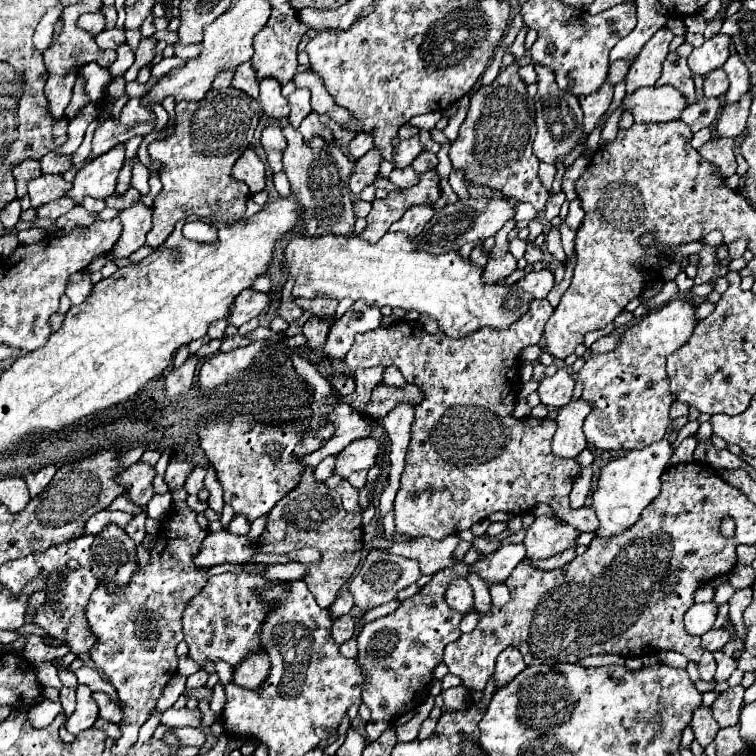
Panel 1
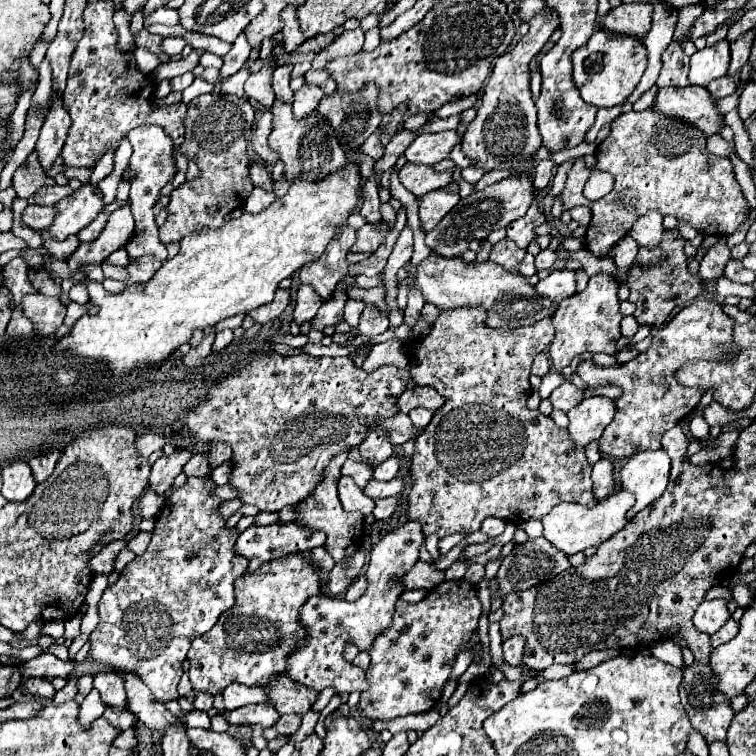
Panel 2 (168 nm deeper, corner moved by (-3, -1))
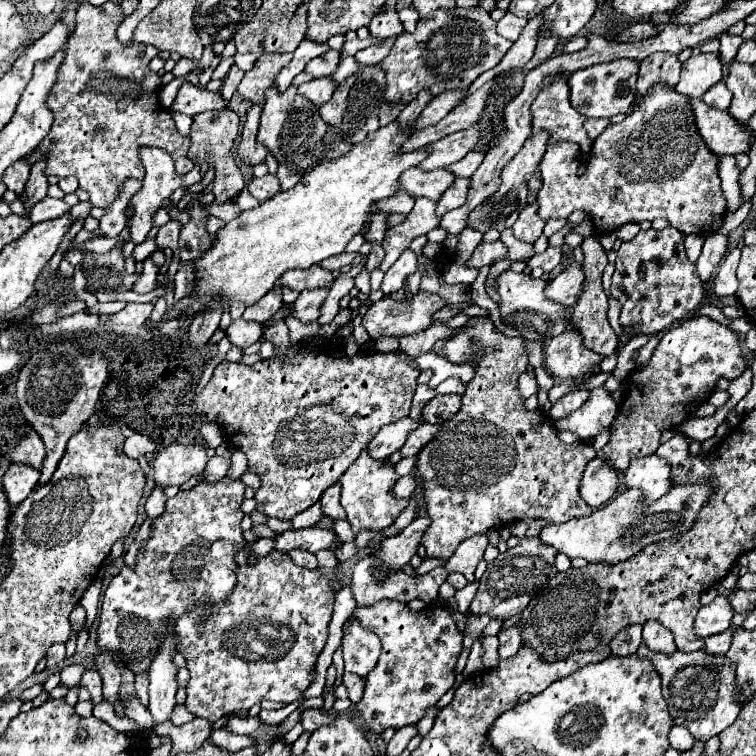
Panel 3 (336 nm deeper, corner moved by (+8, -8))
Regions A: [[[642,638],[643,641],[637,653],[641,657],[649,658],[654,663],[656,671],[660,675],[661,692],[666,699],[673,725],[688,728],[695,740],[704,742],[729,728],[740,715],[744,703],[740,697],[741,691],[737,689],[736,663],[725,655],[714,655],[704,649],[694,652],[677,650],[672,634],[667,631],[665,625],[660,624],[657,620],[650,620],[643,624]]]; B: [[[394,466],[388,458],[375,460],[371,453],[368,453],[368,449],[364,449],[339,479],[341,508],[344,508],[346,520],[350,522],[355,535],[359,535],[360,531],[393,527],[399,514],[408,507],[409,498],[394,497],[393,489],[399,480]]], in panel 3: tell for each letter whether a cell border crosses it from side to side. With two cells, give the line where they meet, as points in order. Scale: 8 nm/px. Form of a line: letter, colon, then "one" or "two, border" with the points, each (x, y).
A: two, border (643, 640), (654, 651), (671, 653), (676, 648)
B: one

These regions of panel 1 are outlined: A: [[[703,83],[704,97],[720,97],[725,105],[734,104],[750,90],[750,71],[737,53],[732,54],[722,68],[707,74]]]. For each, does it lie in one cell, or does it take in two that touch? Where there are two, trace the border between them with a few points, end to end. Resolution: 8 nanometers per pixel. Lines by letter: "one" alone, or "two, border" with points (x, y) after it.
A: two, border (722, 68), (728, 81), (727, 89), (722, 97)

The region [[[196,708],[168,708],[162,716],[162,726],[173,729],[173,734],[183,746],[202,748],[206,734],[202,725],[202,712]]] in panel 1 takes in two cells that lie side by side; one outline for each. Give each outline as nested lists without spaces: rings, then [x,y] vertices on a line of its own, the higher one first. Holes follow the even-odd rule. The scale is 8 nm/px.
[[[168,708],[164,711],[162,716],[162,726],[167,728],[181,728],[181,727],[203,727],[202,725],[202,712],[196,708],[190,710],[190,708]]]
[[[203,727],[174,728],[173,734],[183,746],[202,748],[202,745],[206,742],[206,734]]]

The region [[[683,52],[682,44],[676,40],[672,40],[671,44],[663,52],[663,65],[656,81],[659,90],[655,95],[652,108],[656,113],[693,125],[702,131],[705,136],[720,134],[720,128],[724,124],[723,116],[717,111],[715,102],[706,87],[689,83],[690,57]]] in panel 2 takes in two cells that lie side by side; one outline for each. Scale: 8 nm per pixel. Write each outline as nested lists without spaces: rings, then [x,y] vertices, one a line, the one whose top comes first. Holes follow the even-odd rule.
[[[672,40],[671,44],[663,52],[663,65],[656,81],[657,87],[673,86],[683,88],[690,85],[688,81],[690,57],[683,52],[682,44]]]
[[[691,84],[683,88],[663,87],[659,88],[654,100],[654,112],[685,121],[705,136],[720,134],[724,119],[706,87]]]

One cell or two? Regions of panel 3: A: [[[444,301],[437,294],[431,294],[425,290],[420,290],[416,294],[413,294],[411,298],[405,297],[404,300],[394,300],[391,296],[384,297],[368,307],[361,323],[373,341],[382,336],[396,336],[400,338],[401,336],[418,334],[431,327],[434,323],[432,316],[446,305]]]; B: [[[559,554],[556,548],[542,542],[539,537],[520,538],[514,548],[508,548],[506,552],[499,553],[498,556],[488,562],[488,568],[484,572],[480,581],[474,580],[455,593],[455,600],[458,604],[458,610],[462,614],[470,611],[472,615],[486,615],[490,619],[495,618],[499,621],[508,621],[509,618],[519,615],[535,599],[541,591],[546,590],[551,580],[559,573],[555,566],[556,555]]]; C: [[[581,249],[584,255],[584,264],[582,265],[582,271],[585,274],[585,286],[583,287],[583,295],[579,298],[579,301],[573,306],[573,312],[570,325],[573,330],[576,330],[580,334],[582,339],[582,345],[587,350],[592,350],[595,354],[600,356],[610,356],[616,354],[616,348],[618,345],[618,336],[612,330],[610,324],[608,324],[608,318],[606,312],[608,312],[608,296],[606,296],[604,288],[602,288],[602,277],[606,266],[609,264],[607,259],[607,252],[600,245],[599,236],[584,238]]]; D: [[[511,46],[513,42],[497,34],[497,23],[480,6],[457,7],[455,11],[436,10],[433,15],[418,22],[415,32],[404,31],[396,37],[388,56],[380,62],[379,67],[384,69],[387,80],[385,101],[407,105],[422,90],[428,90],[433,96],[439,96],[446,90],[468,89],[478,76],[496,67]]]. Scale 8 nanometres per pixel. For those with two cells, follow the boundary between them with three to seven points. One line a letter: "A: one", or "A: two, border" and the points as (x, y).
A: one
B: two, border (479, 581), (479, 585), (469, 604), (469, 610)
C: one
D: one

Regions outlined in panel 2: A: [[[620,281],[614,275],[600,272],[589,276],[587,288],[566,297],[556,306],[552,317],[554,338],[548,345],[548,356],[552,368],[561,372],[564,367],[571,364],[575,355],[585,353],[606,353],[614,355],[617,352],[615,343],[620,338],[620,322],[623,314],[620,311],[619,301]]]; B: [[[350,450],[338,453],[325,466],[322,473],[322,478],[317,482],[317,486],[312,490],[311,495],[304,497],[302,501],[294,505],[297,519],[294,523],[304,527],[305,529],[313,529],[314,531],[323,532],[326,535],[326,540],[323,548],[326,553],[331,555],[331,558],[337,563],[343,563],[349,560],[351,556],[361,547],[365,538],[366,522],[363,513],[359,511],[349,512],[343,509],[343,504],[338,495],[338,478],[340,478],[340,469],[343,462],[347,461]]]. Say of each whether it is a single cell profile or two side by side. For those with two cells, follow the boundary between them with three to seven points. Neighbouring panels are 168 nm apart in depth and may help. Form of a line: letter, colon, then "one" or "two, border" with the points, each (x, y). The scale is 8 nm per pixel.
A: one
B: one

